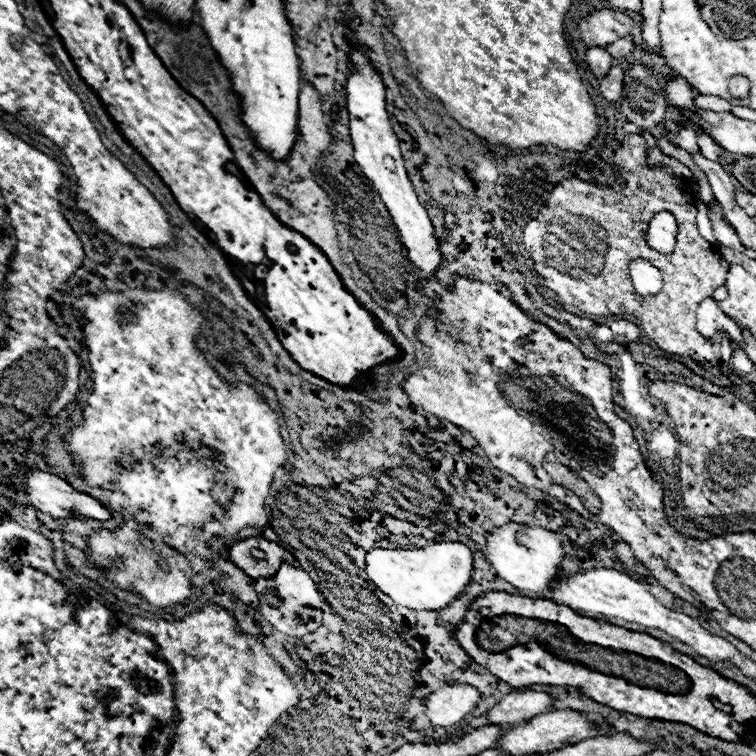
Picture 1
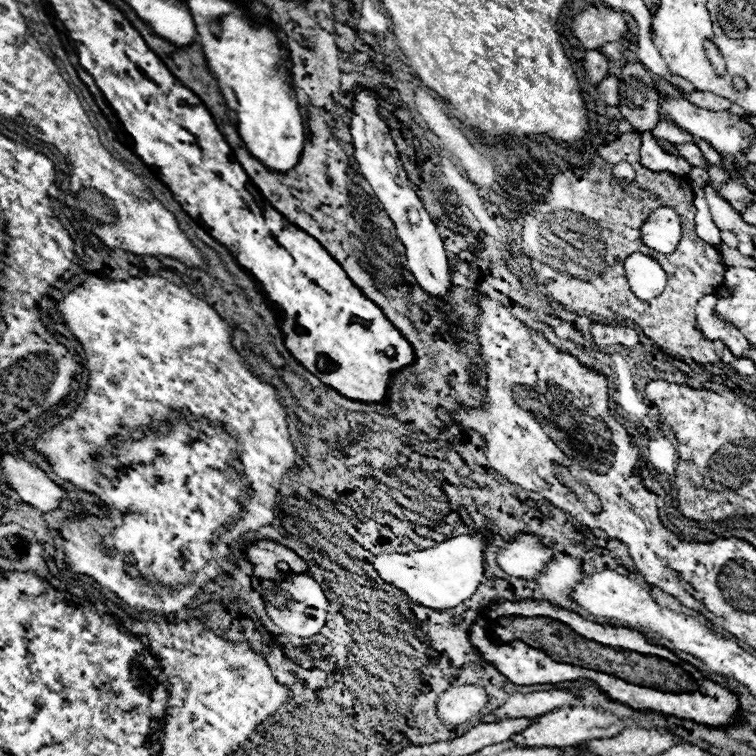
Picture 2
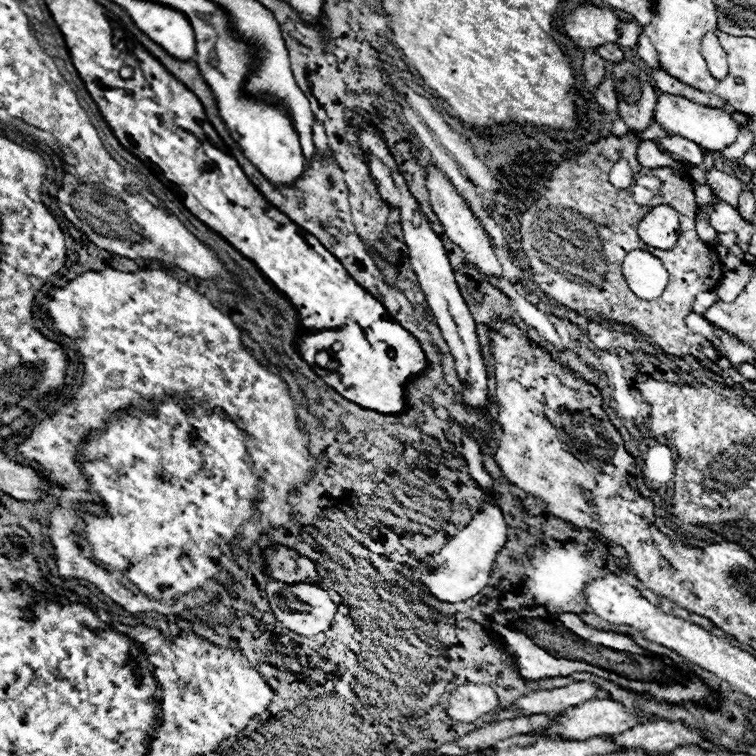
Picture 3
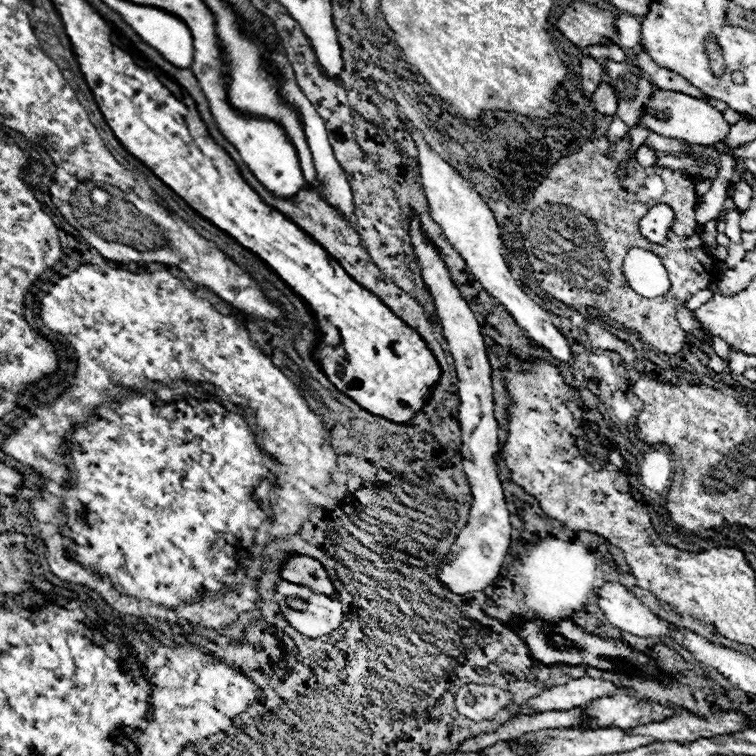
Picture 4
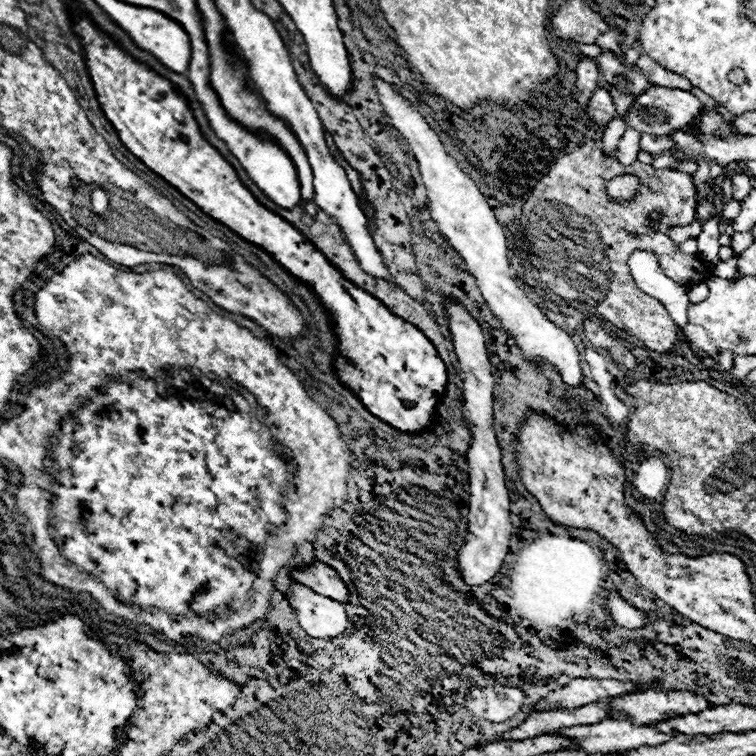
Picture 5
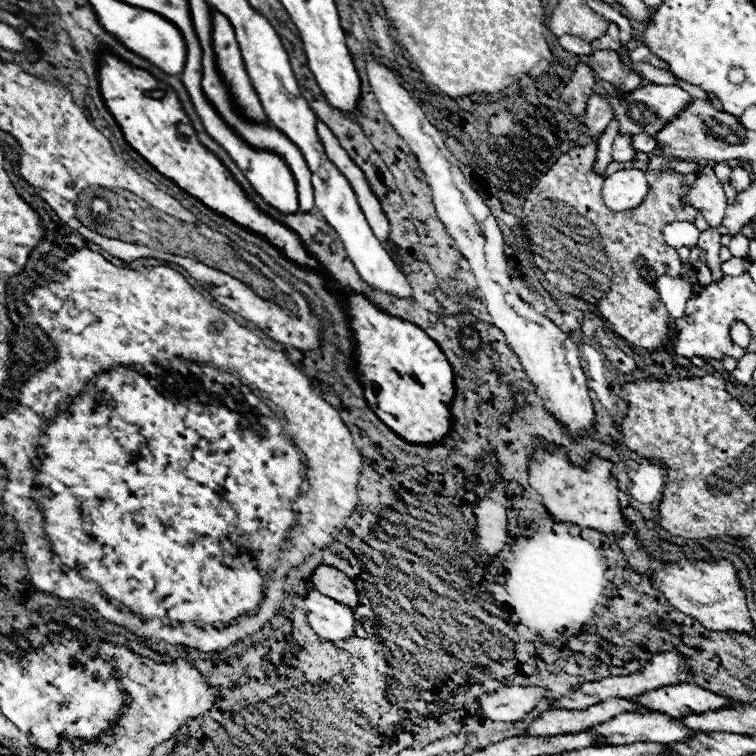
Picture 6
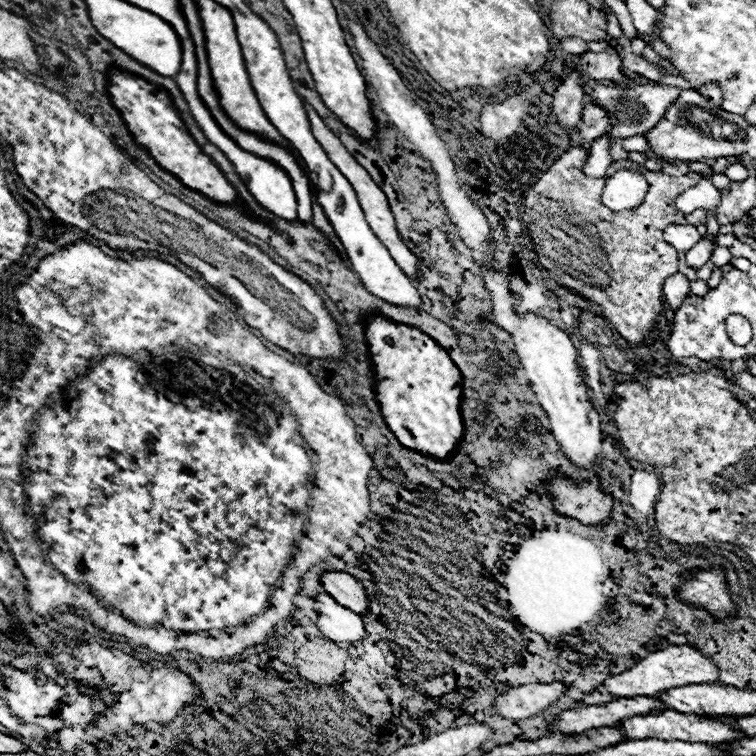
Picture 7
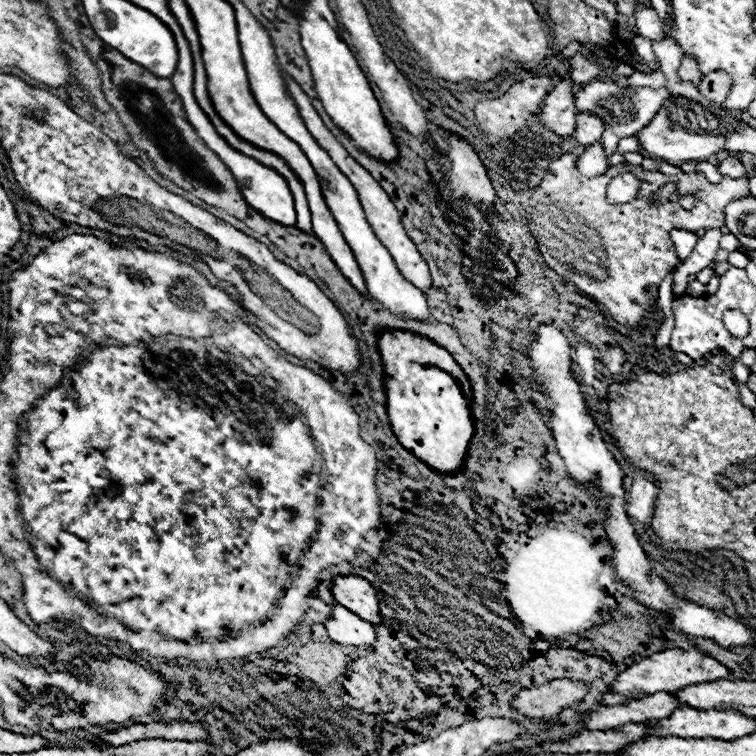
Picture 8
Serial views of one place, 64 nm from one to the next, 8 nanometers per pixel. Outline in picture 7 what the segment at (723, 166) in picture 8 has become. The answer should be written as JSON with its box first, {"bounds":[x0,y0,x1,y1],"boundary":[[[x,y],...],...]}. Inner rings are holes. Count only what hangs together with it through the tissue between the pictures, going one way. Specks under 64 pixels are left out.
{"bounds":[724,164,748,182],"boundary":[[[728,164],[728,168],[726,168],[726,172],[724,172],[730,180],[734,180],[734,182],[740,182],[740,180],[746,180],[746,176],[748,176],[748,170],[742,166],[742,164]]]}

